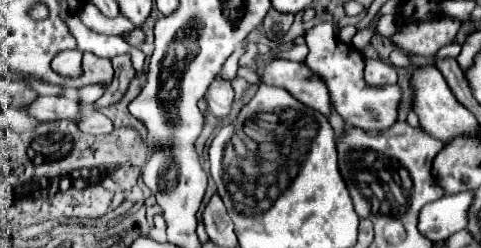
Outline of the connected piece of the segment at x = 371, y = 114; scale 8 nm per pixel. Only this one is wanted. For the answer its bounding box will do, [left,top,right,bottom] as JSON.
[303,23,401,129]

